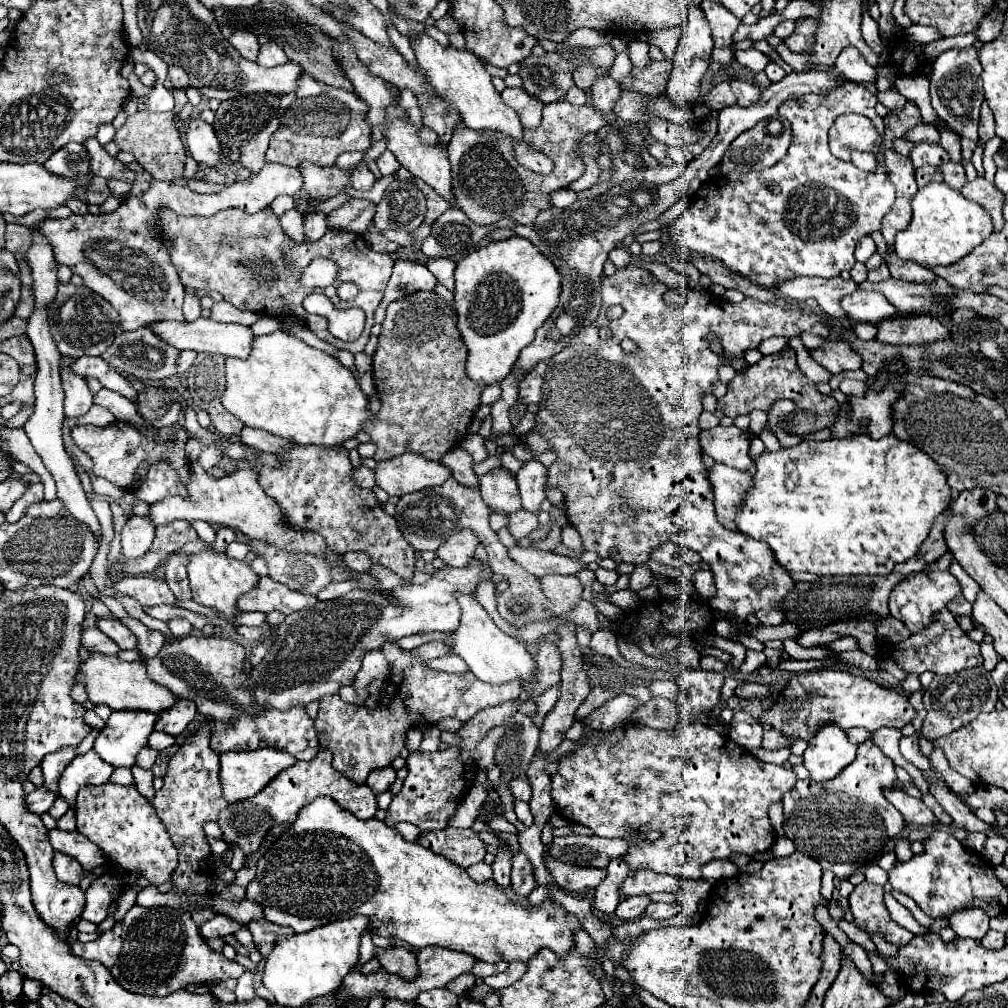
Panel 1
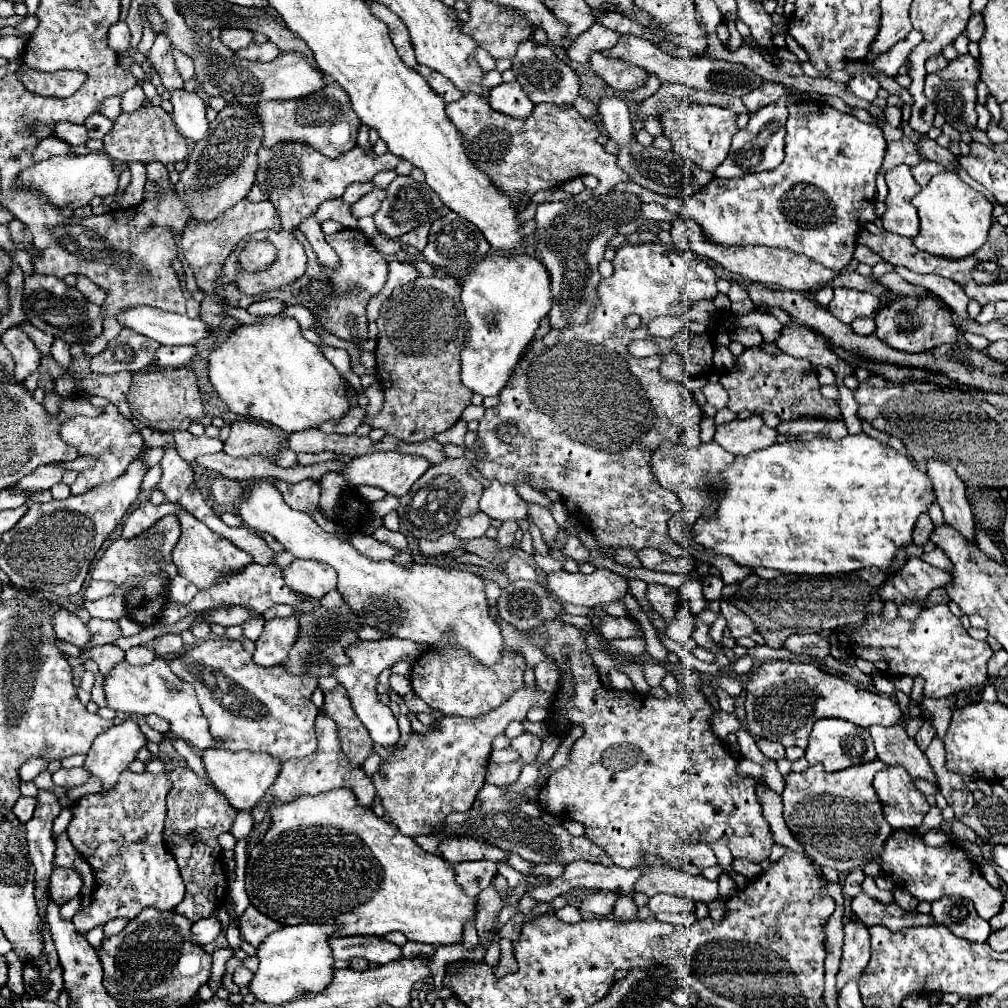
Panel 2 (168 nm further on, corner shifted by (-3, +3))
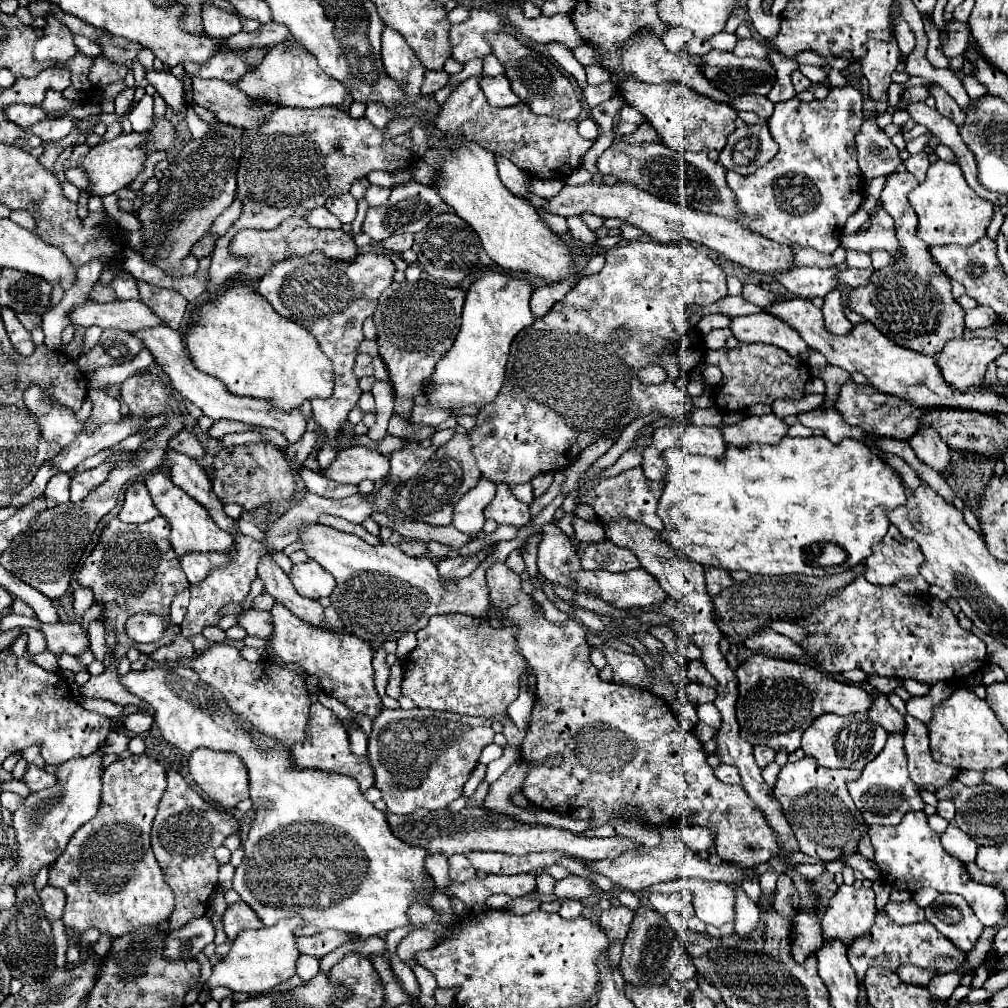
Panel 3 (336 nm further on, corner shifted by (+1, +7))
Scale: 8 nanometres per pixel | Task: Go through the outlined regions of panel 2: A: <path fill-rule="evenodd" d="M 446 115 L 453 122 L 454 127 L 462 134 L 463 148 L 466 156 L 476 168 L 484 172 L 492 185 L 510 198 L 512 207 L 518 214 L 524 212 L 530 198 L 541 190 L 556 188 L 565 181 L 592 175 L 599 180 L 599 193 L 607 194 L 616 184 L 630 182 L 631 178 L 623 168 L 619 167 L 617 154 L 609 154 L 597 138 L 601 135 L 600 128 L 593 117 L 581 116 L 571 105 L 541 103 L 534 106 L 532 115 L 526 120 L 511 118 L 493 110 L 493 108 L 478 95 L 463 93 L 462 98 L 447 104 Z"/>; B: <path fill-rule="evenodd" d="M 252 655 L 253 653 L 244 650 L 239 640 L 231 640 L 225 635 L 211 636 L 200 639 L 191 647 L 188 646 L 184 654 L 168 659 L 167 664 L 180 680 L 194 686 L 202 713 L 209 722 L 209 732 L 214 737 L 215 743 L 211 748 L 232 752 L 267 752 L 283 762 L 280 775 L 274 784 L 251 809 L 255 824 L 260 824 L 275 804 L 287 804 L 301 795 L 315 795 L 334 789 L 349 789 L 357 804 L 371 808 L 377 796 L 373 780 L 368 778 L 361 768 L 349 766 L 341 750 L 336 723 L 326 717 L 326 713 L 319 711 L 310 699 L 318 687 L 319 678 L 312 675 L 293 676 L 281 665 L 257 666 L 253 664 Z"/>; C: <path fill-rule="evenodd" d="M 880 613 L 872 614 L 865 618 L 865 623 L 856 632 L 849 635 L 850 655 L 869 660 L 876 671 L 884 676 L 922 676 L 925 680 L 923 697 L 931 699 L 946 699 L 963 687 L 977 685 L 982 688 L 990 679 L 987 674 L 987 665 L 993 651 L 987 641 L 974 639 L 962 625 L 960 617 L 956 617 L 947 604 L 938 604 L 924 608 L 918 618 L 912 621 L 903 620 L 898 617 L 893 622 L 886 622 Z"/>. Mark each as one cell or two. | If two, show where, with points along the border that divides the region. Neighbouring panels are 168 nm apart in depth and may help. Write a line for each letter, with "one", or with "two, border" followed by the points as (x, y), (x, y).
A: one
B: two, border (319, 711), (314, 721), (316, 748), (313, 753), (303, 758), (290, 758), (283, 762)
C: one

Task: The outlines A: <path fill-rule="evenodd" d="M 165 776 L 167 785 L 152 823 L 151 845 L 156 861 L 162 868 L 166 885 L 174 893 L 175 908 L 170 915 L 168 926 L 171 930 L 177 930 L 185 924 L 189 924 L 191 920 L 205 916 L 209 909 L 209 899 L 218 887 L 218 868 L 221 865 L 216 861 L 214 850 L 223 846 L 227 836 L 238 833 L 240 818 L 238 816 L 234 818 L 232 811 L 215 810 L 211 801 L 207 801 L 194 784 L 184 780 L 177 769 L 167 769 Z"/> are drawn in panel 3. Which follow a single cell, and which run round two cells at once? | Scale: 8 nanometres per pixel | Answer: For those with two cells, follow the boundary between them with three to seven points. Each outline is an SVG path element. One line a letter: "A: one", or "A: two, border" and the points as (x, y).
A: one

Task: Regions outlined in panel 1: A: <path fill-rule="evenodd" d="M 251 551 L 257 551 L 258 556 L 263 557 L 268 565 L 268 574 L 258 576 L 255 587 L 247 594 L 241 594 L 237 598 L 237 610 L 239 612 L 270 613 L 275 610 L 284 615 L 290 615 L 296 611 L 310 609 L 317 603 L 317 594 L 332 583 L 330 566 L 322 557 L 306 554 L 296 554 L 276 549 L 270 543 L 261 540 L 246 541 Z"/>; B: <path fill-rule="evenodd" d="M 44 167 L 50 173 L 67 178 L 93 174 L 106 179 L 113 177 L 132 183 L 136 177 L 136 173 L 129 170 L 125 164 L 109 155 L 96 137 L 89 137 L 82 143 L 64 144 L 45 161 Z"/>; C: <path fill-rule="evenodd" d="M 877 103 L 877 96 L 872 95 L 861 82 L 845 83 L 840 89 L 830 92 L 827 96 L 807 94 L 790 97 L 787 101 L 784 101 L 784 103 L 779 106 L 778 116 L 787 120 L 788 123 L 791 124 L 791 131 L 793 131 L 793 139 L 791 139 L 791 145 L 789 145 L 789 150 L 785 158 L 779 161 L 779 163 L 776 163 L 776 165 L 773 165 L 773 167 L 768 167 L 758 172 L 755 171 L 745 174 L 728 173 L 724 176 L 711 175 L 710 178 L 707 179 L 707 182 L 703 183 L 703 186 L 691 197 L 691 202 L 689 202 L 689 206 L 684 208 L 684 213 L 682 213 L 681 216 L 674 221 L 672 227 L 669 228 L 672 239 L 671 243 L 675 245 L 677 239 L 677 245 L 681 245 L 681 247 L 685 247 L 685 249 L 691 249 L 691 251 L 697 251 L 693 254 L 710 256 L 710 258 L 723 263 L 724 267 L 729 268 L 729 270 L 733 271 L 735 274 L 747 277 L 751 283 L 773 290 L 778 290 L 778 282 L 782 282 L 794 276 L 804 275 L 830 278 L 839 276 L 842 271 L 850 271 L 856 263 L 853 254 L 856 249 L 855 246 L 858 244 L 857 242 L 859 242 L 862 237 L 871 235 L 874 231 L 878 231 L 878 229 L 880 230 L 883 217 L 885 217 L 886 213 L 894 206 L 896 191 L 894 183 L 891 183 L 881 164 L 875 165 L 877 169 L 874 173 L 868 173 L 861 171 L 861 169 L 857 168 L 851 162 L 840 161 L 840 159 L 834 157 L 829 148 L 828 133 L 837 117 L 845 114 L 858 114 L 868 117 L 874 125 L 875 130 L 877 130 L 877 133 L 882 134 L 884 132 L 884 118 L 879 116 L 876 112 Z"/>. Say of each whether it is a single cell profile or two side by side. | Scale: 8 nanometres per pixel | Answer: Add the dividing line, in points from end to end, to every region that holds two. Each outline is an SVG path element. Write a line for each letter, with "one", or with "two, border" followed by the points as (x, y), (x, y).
A: two, border (267, 574), (277, 582), (293, 590), (316, 596)
B: two, border (81, 144), (86, 150), (88, 167), (91, 173)
C: one

